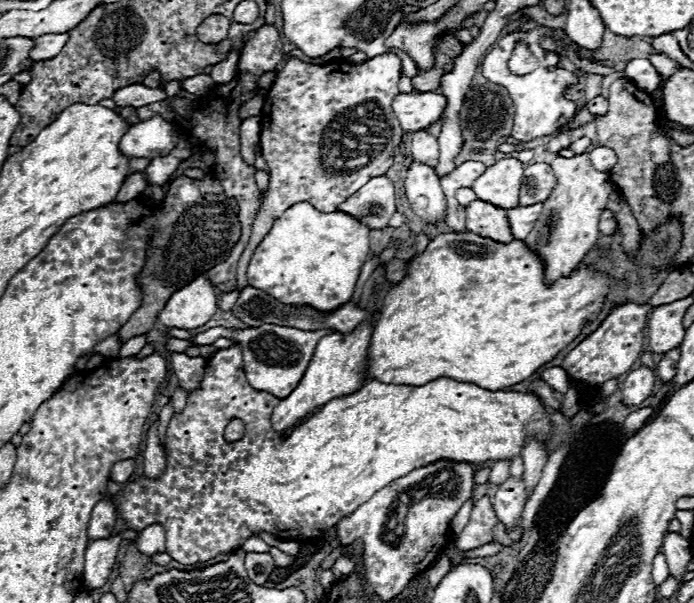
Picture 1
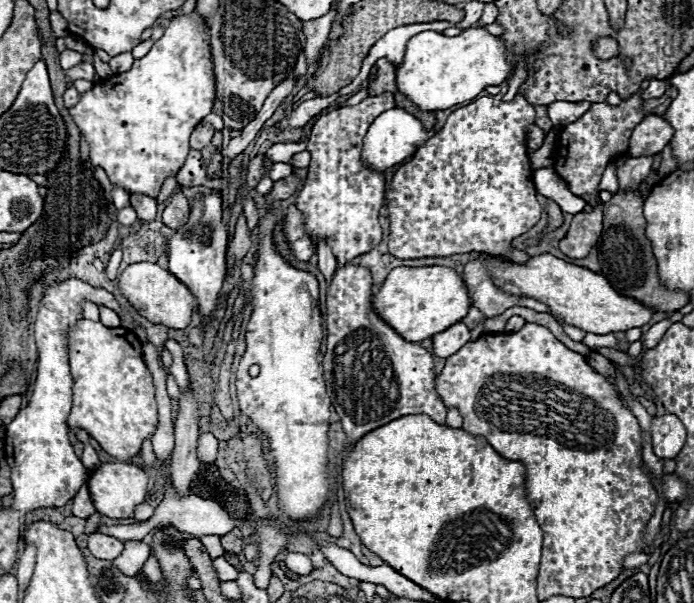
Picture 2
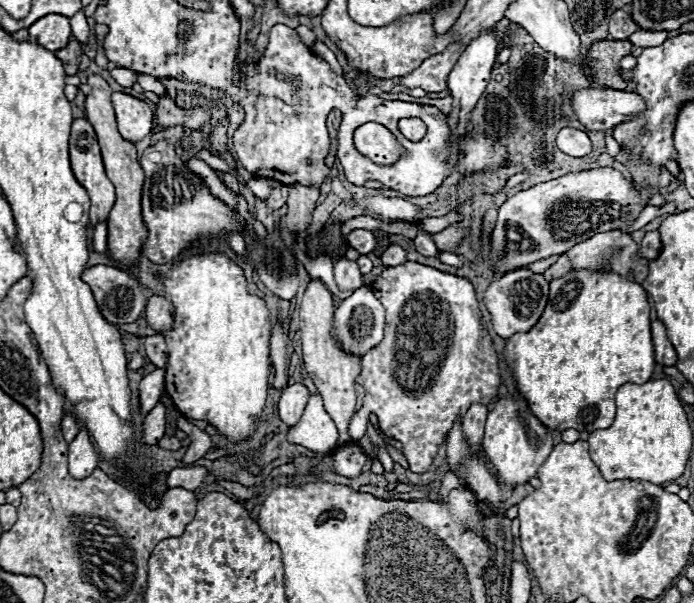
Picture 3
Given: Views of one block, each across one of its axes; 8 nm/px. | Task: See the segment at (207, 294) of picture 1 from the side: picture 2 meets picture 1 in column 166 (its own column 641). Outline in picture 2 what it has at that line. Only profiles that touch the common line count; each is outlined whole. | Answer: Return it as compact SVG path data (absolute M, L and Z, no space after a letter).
M552 254L534 256L524 266L494 260L488 264L488 270L498 288L502 288L510 294L536 298L536 300L548 304L568 324L574 324L592 334L604 336L610 332L626 332L632 328L640 328L640 326L648 324L654 314L654 310L648 308L646 304L640 304L640 300L620 296L604 276L590 272L582 266L568 264Z

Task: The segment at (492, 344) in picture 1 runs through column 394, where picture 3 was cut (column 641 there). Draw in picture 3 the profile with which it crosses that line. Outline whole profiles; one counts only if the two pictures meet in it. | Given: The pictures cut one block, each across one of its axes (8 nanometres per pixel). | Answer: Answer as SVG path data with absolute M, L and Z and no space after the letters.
M570 270L568 274L564 274L562 278L554 278L550 282L550 298L548 298L548 304L546 304L546 310L542 314L542 318L538 320L538 324L530 330L530 332L522 332L522 334L514 334L512 338L508 338L508 344L506 344L506 352L504 352L504 358L508 360L508 366L510 370L514 372L516 376L516 382L518 382L518 388L520 392L524 394L524 398L528 400L534 416L546 426L546 428L552 428L552 430L568 430L568 428L574 428L578 432L582 430L588 430L588 432L594 432L594 430L602 430L602 428L608 428L612 422L614 422L614 394L616 390L626 384L626 382L632 382L632 384L644 384L652 378L654 374L654 346L652 346L652 338L650 338L650 304L648 304L648 296L646 296L646 290L632 280L632 276L620 276L616 272L608 272L608 270Z

